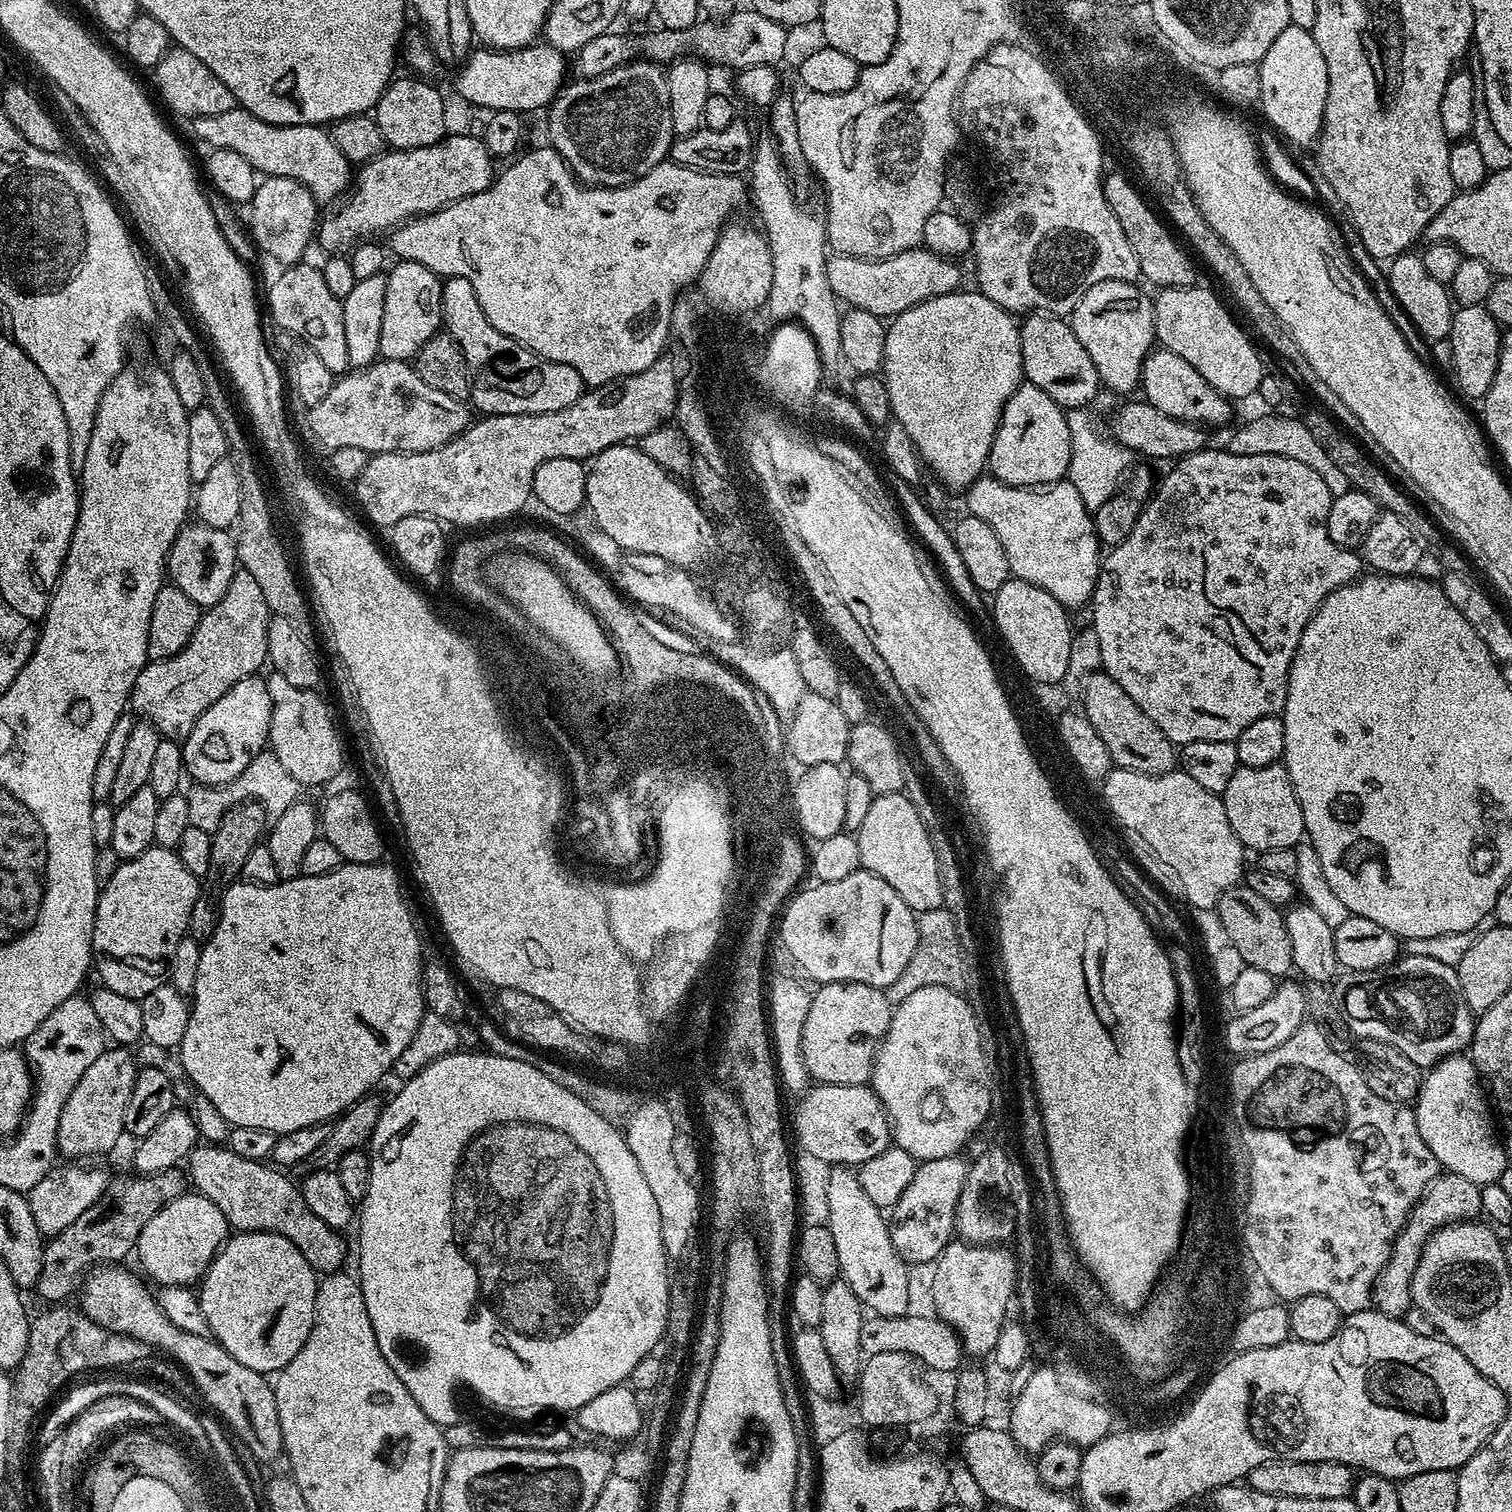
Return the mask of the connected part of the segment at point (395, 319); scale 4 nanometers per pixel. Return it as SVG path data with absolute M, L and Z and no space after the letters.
M397 259L396 265L387 269L386 303L382 305L382 334L380 335L380 356L386 360L411 361L420 347L436 332L441 331L442 280L429 268L418 262Z

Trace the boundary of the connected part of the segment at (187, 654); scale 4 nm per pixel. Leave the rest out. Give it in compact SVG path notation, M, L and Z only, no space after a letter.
M236 571L226 594L201 615L189 644L170 658L145 664L132 687L131 711L154 725L163 739L182 742L190 730L194 730L194 722L198 722L234 682L255 676L261 671L260 667L265 667L269 619L270 611L257 579L246 571Z

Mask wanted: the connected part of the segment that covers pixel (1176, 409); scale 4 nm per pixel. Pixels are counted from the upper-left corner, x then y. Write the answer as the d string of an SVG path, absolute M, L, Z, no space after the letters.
M1157 347L1144 359L1140 388L1143 399L1162 410L1162 414L1170 414L1170 418L1209 426L1208 424L1224 424L1232 416L1233 405L1229 397L1214 390L1214 386L1210 386L1210 382L1206 382L1206 378L1202 378L1202 374L1198 374L1190 362L1186 362L1186 358L1178 358L1178 354L1165 348Z

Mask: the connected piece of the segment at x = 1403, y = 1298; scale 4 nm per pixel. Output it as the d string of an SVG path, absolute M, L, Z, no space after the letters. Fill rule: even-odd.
M1441 1171L1430 1182L1430 1186L1422 1194L1422 1198L1408 1213L1402 1230L1392 1239L1390 1258L1378 1274L1376 1284L1372 1288L1372 1304L1375 1311L1402 1318L1412 1304L1412 1279L1414 1270L1418 1270L1418 1258L1424 1244L1440 1228L1447 1224L1459 1224L1461 1220L1476 1220L1481 1215L1482 1194L1481 1185L1462 1178L1461 1174Z

